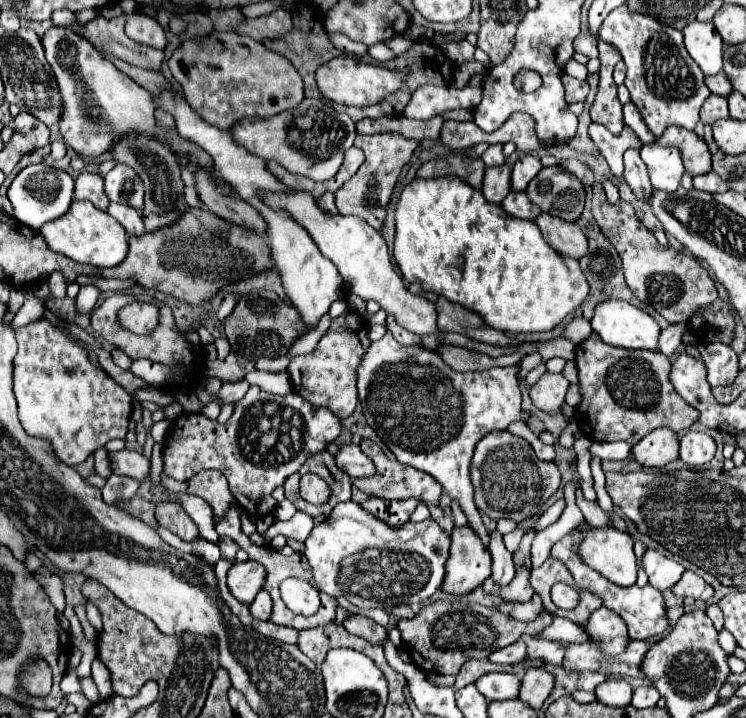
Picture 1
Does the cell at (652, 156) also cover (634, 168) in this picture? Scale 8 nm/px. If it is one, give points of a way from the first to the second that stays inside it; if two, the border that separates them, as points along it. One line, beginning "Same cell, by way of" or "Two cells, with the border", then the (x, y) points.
Two cells, with the border (640, 149), (641, 158), (643, 159), (643, 162), (646, 164), (648, 175), (654, 189)

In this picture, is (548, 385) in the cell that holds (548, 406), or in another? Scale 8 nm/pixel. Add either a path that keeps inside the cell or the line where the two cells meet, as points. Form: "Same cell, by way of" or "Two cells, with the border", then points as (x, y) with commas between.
Same cell, by way of (549, 396)

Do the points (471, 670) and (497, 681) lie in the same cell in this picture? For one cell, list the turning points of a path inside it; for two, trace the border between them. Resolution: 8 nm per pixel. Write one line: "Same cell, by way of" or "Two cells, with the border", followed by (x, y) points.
Two cells, with the border (474, 684), (479, 678), (481, 678), (481, 676), (483, 676), (483, 674), (490, 674), (491, 672), (514, 673)

